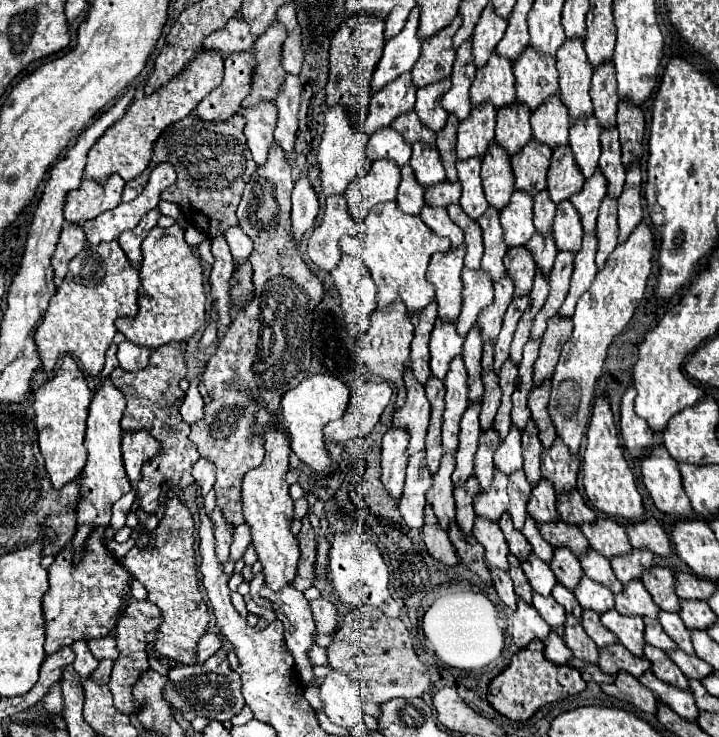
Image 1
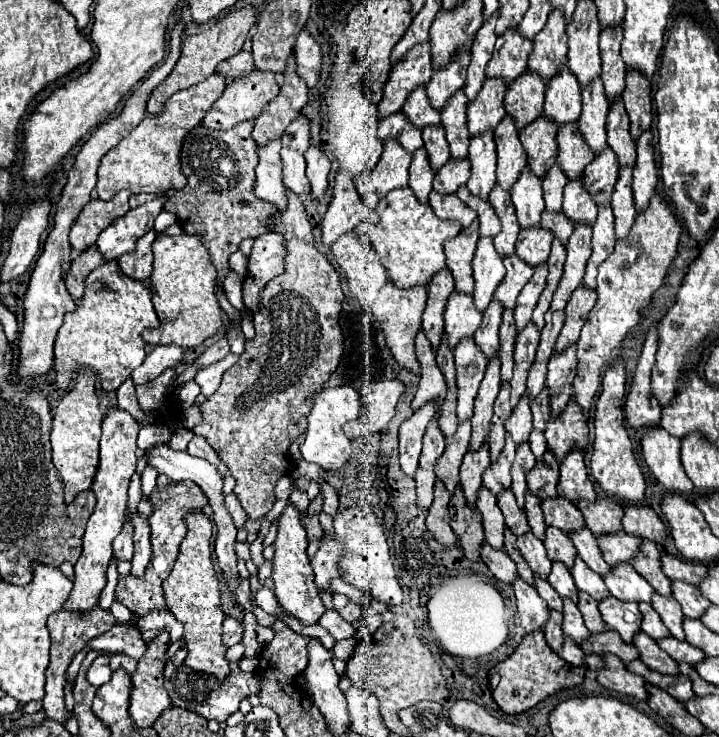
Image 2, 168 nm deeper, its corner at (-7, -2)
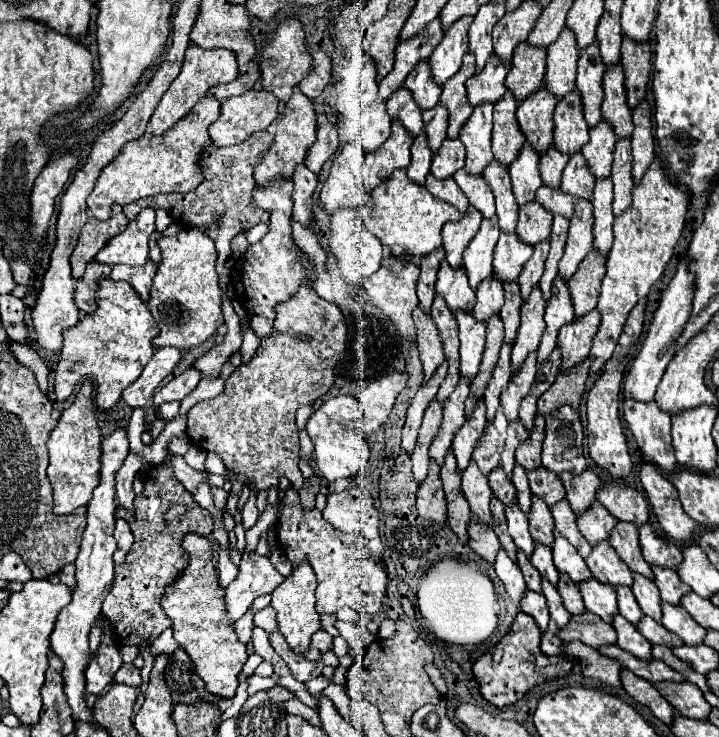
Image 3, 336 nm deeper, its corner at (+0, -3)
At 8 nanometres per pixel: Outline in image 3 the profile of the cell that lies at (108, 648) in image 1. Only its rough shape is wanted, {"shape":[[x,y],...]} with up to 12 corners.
{"shape":[[123,664],[115,674],[117,684],[141,686],[143,680],[133,664]]}

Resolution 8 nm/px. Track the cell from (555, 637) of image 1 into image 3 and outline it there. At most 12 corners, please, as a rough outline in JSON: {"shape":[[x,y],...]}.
{"shape":[[525,590],[521,610],[535,618],[541,632],[549,624],[545,596]]}

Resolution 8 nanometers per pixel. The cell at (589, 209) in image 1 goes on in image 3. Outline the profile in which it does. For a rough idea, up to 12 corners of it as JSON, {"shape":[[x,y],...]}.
{"shape":[[607,120],[581,148],[595,178],[611,174],[617,136]]}

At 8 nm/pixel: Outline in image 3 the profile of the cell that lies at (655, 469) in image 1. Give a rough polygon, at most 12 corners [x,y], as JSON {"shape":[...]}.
{"shape":[[623,400],[643,456],[675,472],[671,414],[657,402]]}

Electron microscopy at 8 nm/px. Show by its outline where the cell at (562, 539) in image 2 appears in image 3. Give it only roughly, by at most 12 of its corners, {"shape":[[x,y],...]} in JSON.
{"shape":[[533,496],[529,532],[551,546],[555,524],[549,506]]}

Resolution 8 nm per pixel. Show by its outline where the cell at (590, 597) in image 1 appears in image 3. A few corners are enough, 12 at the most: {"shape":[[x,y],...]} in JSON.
{"shape":[[559,532],[551,544],[557,570],[577,584],[591,578],[577,548]]}

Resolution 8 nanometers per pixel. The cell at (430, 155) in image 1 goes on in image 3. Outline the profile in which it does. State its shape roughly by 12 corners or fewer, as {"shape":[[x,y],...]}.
{"shape":[[443,104],[423,112],[433,152],[447,138],[449,112]]}

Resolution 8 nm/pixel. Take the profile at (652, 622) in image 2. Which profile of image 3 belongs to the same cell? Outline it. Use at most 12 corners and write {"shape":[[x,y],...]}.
{"shape":[[617,588],[619,614],[631,624],[643,616],[631,588]]}

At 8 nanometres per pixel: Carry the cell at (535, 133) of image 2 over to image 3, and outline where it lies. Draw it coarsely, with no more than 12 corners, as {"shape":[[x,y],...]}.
{"shape":[[543,86],[517,108],[525,138],[543,154],[553,142],[557,98]]}

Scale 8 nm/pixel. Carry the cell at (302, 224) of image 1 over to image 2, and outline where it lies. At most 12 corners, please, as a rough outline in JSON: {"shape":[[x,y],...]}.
{"shape":[[318,149],[306,153],[310,197],[320,201],[328,187],[330,159]]}

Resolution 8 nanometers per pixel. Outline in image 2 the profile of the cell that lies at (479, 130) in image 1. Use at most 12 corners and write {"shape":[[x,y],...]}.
{"shape":[[486,79],[468,103],[470,135],[494,131],[504,119],[506,85]]}

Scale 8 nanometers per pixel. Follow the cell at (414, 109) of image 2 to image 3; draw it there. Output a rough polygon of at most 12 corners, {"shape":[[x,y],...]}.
{"shape":[[429,58],[421,60],[405,78],[421,110],[439,102],[441,86],[429,72]]}

